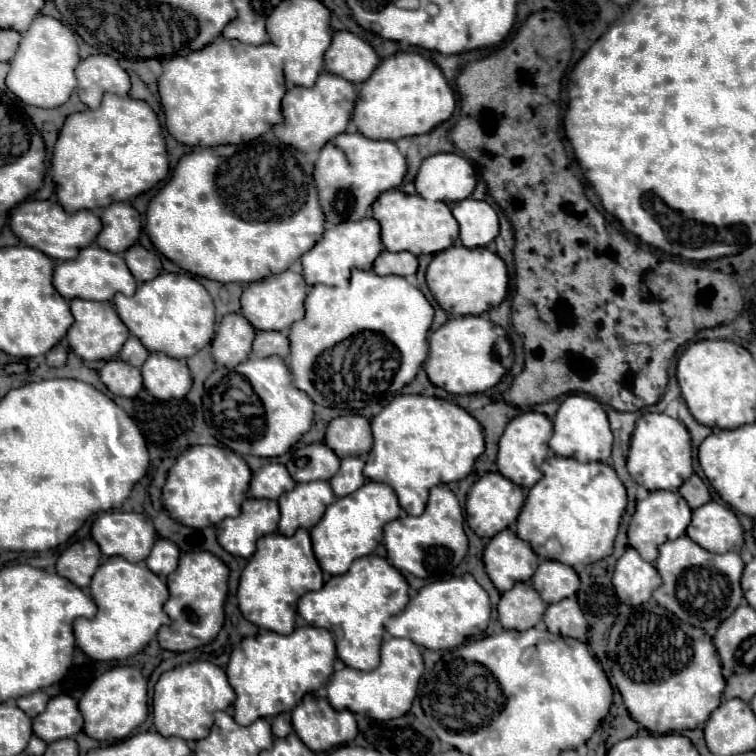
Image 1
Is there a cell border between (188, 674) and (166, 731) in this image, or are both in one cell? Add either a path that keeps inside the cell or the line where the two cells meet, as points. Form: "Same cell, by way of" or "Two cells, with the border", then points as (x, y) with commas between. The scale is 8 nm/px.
Same cell, by way of (171, 680), (159, 715)

